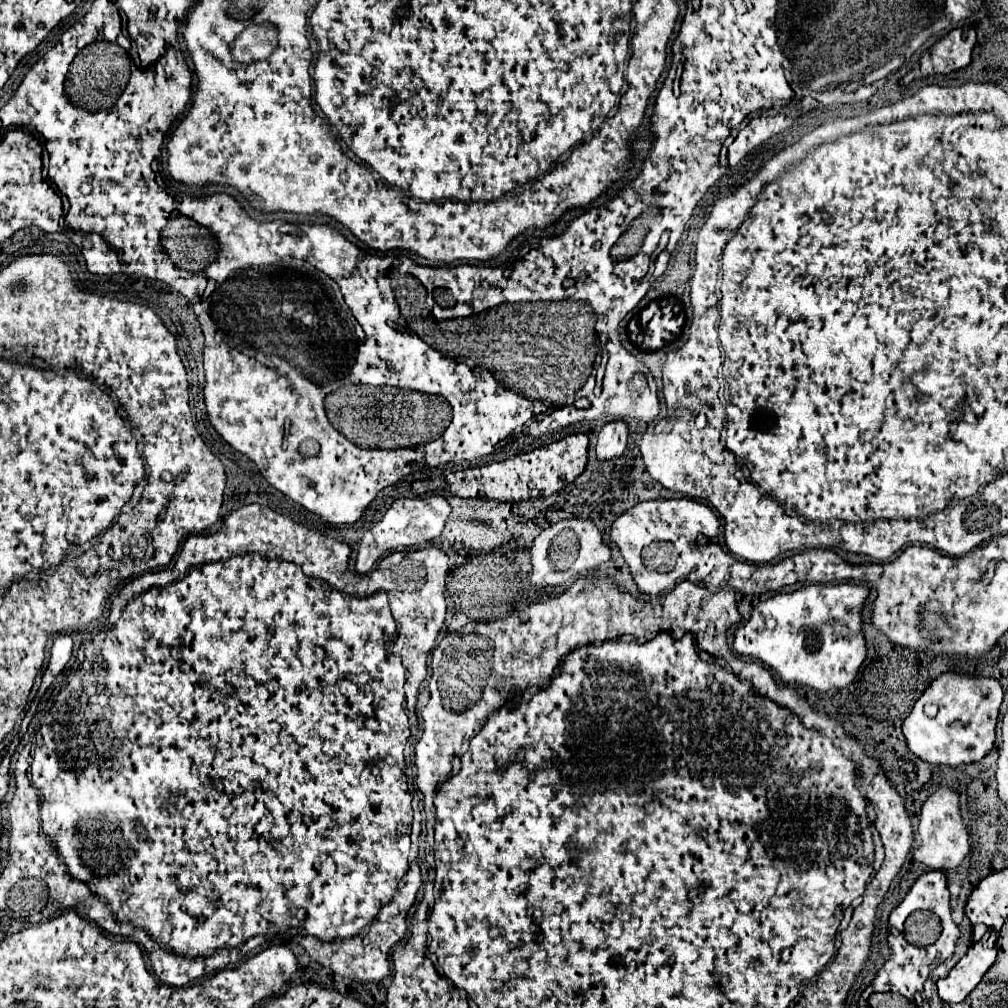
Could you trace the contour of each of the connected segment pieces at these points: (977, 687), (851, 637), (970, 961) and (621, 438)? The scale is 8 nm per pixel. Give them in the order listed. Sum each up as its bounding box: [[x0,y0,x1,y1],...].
[[902,673,1002,767],[734,585,868,693],[938,933,996,1003],[596,421,628,461]]

